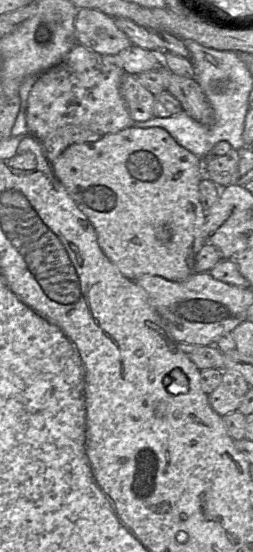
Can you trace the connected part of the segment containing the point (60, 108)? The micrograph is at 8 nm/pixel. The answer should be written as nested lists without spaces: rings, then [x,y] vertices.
[[[76,43],[55,66],[38,75],[27,101],[28,134],[44,140],[66,125],[77,125],[106,135],[133,126],[126,104],[120,94],[125,70],[117,55],[102,55]]]

